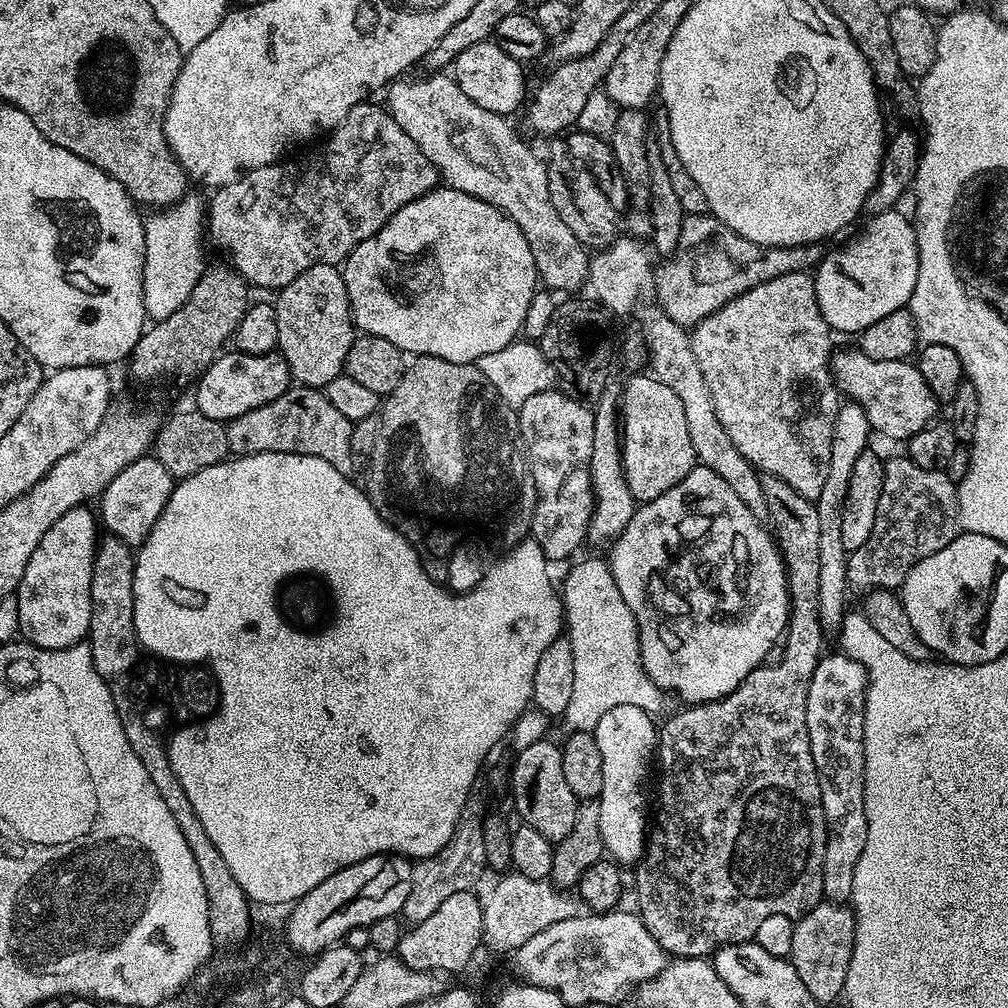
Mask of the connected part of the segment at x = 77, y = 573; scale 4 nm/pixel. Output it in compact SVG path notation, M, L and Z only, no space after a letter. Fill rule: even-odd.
M88 506L71 508L46 534L26 562L20 587L14 595L18 602L19 635L40 648L69 648L89 635L91 626L92 567L98 547L98 516Z

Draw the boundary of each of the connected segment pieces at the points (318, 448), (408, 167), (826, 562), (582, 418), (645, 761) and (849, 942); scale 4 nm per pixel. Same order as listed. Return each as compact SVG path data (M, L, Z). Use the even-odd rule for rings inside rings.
M289 386L274 402L266 402L266 406L258 406L258 410L246 410L246 414L227 421L226 442L233 457L253 456L255 452L302 454L322 458L322 462L330 462L338 474L351 477L352 471L358 468L350 448L352 426L321 389Z
M372 103L355 104L350 110L350 114L346 114L346 118L331 129L329 136L332 137L313 156L308 156L305 160L285 159L283 162L267 164L261 168L250 168L247 172L237 176L235 180L231 180L224 187L217 188L211 193L212 201L209 199L206 204L207 235L210 237L211 243L213 240L222 251L228 252L229 258L227 257L227 259L230 261L231 267L235 268L237 274L243 280L248 281L249 285L256 287L257 284L260 288L279 290L285 288L290 282L294 282L294 278L298 278L298 274L302 274L302 270L310 270L310 266L315 264L343 265L349 254L366 238L370 238L378 230L382 230L382 226L395 212L402 210L402 206L414 202L419 196L424 196L437 187L438 173L430 162L430 158L426 158L426 154L422 154L422 150L416 148L410 134L406 134L406 130L402 130L398 126L398 122L394 122L387 107L380 105L379 108L378 105Z
M851 402L841 403L838 414L834 418L834 434L830 442L830 470L826 470L826 483L822 485L822 494L814 501L818 510L818 555L821 566L818 577L818 614L820 627L825 633L832 634L839 629L846 617L844 603L848 600L848 557L846 546L842 546L842 514L844 499L850 486L850 474L854 470L854 462L869 447L868 436L873 435L870 422L866 418L866 410Z
M549 390L526 398L526 402L519 405L518 415L521 438L537 487L531 539L538 542L549 561L575 557L580 543L588 539L594 503L590 470L595 424L593 409L571 394Z
M614 706L614 710L606 710L606 714L602 714L602 718L598 722L598 726L594 729L594 735L598 742L598 750L602 753L602 790L598 797L598 803L600 806L600 829L602 830L602 842L604 843L605 853L615 863L621 866L635 865L637 861L643 857L646 847L646 831L644 832L644 783L648 780L648 767L653 767L654 753L658 748L658 724L649 713L638 710L638 706Z
M821 902L794 923L794 946L790 957L798 978L802 978L806 990L817 1005L832 1004L843 993L846 970L850 970L850 958L854 950L856 914L847 903Z

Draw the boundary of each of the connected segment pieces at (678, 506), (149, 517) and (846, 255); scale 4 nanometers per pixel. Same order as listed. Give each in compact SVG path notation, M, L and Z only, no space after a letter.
M697 466L690 470L690 474L686 474L686 478L682 478L680 484L675 484L670 490L666 490L666 494L641 503L635 509L629 524L611 545L612 577L614 582L618 582L618 590L622 590L622 598L626 598L626 606L630 606L637 620L636 625L640 631L640 657L644 669L648 677L665 693L677 692L689 705L720 700L726 694L733 692L751 672L761 667L769 659L768 651L775 644L777 647L778 641L783 637L788 627L790 611L788 588L785 584L786 569L784 561L778 555L773 533L769 529L767 532L764 527L761 520L750 514L746 502L742 502L742 498L738 498L738 494L734 494L734 490L730 490L730 486L726 486L726 482L722 482L722 478L714 474L714 470Z
M147 454L126 466L116 478L109 482L98 497L98 516L109 529L129 546L139 546L158 522L168 499L172 497L174 477L156 460L155 455Z
M893 210L871 217L867 223L849 244L844 244L833 252L831 249L814 272L818 306L826 318L828 327L837 333L859 334L866 326L874 326L878 318L894 314L894 310L905 307L911 301L914 286L918 282L918 242L913 221L908 221L900 210Z

